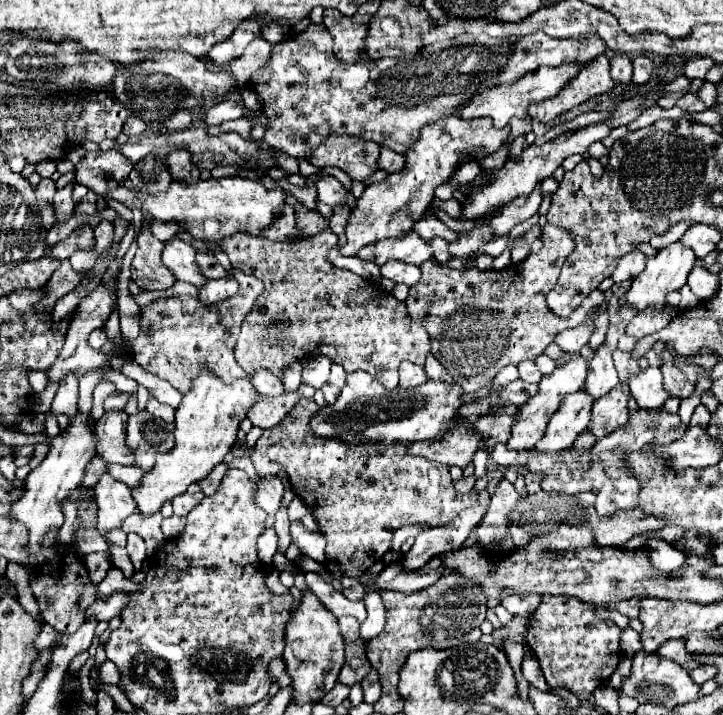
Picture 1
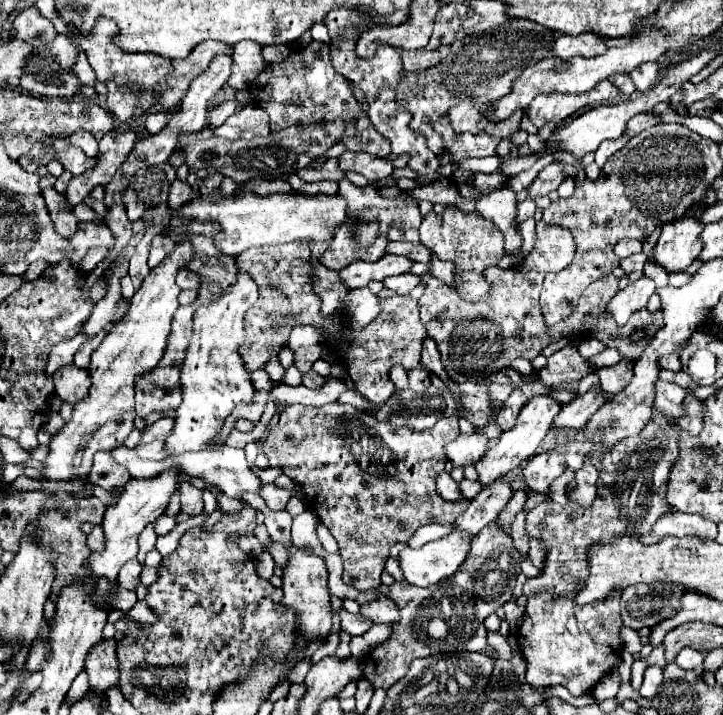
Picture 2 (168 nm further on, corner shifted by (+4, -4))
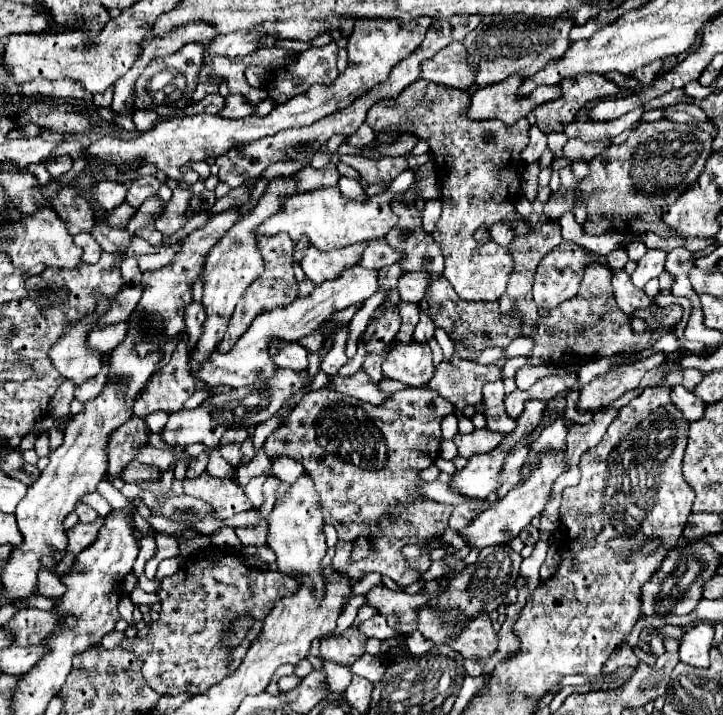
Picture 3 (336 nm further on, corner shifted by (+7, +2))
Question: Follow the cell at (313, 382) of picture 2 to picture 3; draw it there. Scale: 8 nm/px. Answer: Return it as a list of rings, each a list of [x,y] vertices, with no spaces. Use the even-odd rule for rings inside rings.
[[[277,343],[275,349],[275,363],[279,367],[287,367],[295,373],[305,373],[307,371],[307,349],[301,347],[299,343]]]

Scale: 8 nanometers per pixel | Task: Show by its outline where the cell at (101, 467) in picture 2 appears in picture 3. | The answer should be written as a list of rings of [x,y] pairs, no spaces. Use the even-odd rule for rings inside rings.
[[[131,417],[129,423],[123,423],[121,427],[117,427],[117,431],[113,431],[113,435],[109,435],[109,443],[107,443],[107,455],[109,455],[109,465],[107,465],[107,475],[109,481],[121,475],[121,469],[125,469],[129,465],[129,461],[135,459],[137,455],[137,447],[147,443],[147,435],[149,429],[145,427],[141,417]]]

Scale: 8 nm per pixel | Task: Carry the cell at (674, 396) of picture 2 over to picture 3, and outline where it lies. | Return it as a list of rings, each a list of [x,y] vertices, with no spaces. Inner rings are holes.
[[[683,385],[671,387],[671,399],[681,409],[681,413],[685,415],[687,421],[697,421],[703,417],[705,403],[699,397],[695,397],[691,391],[687,391]]]

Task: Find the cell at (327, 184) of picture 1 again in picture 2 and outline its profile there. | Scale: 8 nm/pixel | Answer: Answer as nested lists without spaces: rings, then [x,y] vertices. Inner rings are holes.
[[[348,179],[340,181],[340,191],[338,191],[346,201],[348,201],[348,211],[360,219],[360,221],[368,221],[372,217],[376,217],[380,221],[380,231],[384,235],[388,235],[390,241],[410,241],[410,243],[420,243],[418,237],[418,227],[420,227],[420,211],[418,211],[418,203],[410,201],[410,199],[384,199],[378,195],[378,191],[372,185],[366,187],[358,187],[354,183],[350,183]]]

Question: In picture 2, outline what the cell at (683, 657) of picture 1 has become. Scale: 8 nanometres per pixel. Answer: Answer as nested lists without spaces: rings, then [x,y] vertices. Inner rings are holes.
[[[690,647],[678,653],[676,663],[682,669],[694,669],[696,675],[702,675],[702,671],[704,671],[704,655],[700,651],[696,651],[696,649],[690,649]]]

